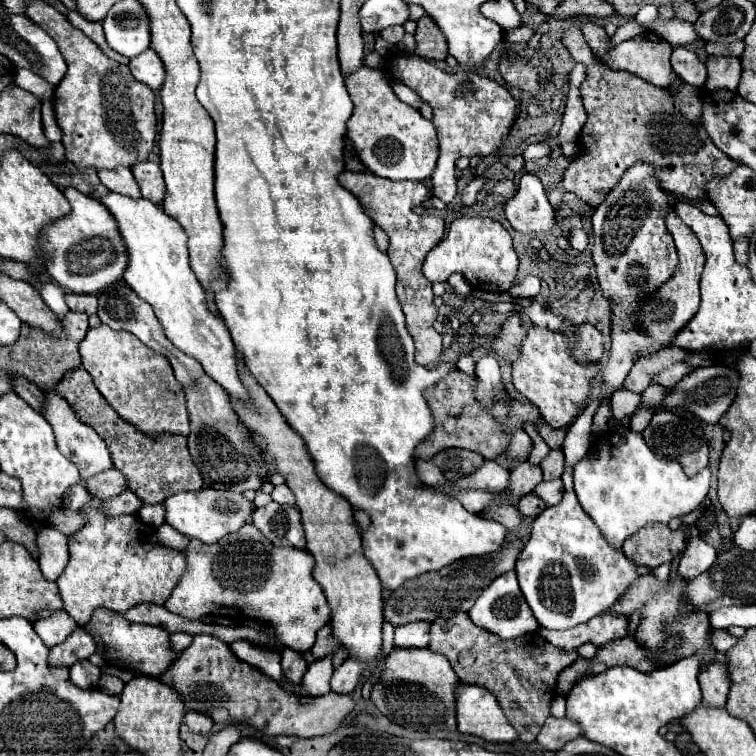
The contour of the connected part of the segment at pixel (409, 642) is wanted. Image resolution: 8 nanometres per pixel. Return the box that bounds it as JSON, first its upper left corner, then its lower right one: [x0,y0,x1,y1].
[394,622,428,648]

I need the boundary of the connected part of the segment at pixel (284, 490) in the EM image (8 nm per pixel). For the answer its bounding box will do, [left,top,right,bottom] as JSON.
[272,484,296,508]

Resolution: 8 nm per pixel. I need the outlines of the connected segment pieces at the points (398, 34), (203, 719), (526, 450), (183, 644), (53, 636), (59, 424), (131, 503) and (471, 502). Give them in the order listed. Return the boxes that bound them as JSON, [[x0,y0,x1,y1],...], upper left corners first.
[[380,26,404,44],[184,712,214,734],[504,428,532,462],[170,632,192,652],[34,612,74,648],[42,390,114,476],[104,490,142,516],[456,490,494,512]]

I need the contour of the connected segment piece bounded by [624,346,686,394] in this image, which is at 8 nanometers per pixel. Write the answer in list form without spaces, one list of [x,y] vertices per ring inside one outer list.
[[[668,346],[668,348],[658,350],[654,356],[638,358],[636,364],[632,366],[630,374],[624,380],[624,388],[632,390],[636,394],[642,394],[652,384],[652,378],[656,374],[660,374],[662,370],[666,370],[674,364],[674,356],[676,356],[676,362],[680,362],[680,360],[684,360],[686,352],[678,346]]]

